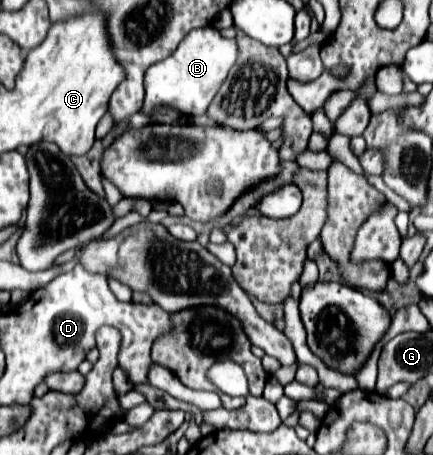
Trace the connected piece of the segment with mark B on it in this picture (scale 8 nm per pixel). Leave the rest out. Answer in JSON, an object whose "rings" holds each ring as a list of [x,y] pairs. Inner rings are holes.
{"rings":[[[213,26],[197,28],[185,36],[179,48],[165,60],[153,64],[145,74],[145,102],[141,112],[173,108],[187,116],[203,116],[219,92],[229,68],[237,62],[237,42],[219,34]]]}

